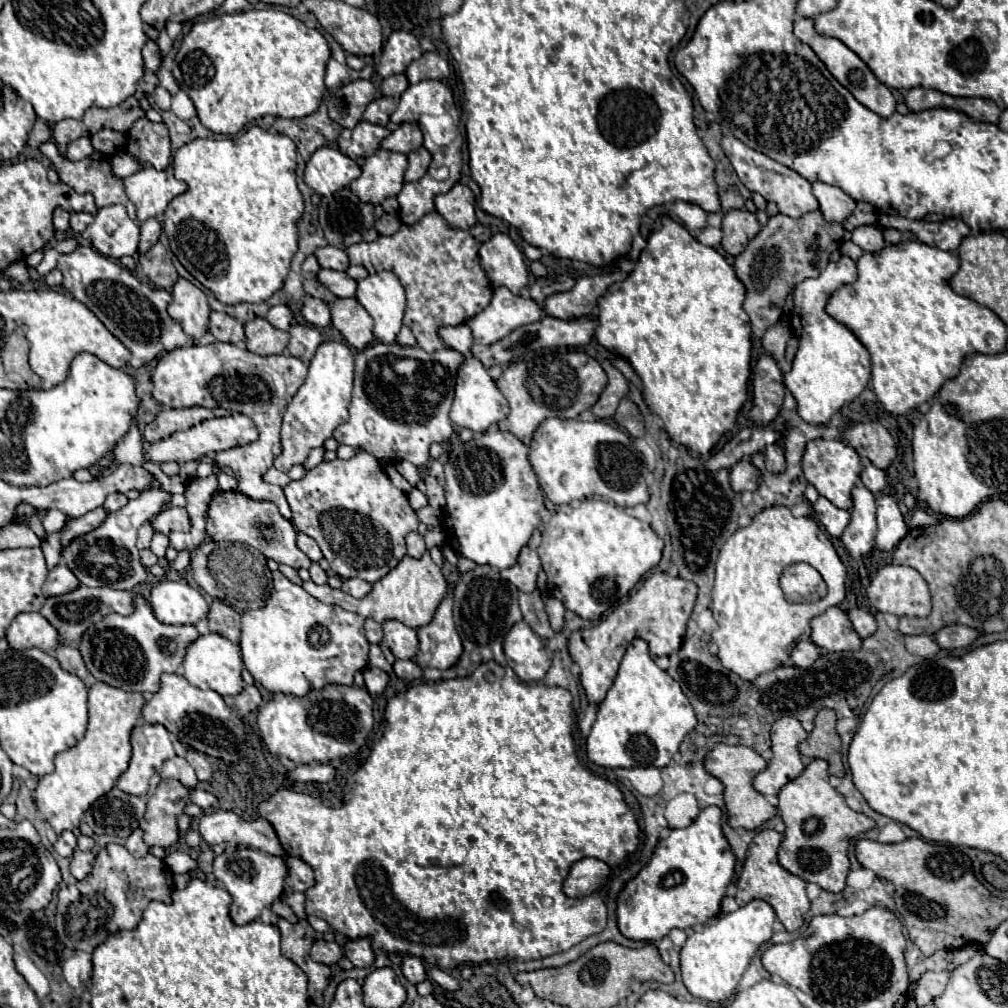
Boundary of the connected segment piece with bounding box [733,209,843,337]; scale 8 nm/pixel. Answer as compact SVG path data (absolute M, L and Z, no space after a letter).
M819 209L805 213L799 219L781 213L769 219L769 223L755 235L745 251L735 257L733 265L737 277L747 287L747 299L743 303L743 309L751 317L753 337L763 337L767 327L775 325L781 319L787 295L797 283L807 277L817 277L827 267L829 255L839 249L841 239L843 225L825 221Z

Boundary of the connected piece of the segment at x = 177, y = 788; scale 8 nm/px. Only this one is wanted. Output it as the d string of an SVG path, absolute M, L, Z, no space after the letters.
M163 779L157 785L155 795L149 797L147 801L147 813L141 819L139 827L143 829L143 841L153 847L171 847L179 839L177 831L177 817L183 813L187 801L189 787L181 785L179 781L173 779Z

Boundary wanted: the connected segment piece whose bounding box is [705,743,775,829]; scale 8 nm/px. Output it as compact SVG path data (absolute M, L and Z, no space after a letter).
M717 743L713 747L713 751L707 753L705 757L705 769L715 775L717 779L721 779L721 783L725 785L725 805L729 811L729 825L731 827L743 827L743 829L757 829L761 827L765 821L769 821L771 817L775 817L775 807L767 803L767 799L753 789L753 779L757 773L761 773L767 767L767 761L753 751L751 747L743 747L743 745L725 745L725 743Z

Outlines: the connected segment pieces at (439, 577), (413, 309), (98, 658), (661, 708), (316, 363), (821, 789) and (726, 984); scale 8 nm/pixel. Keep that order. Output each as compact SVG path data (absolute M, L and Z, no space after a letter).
M405 555L405 559L401 559L401 563L397 567L393 567L393 571L389 571L389 575L385 575L385 579L379 579L371 593L365 595L363 599L353 599L351 595L343 593L341 589L331 589L329 585L315 585L313 581L305 581L303 589L307 593L311 593L315 599L319 599L321 603L335 603L345 607L347 611L357 611L361 617L371 617L379 623L387 621L387 619L397 619L401 623L405 623L407 627L423 627L433 619L433 613L437 609L437 605L445 599L447 595L447 581L443 577L443 571L433 563L431 555L423 555L421 559L413 559L409 555Z
M429 213L413 227L401 225L391 237L381 235L373 243L361 241L345 251L351 265L359 265L359 255L365 255L365 259L361 259L365 267L373 271L393 271L399 277L407 297L403 325L413 331L421 349L439 351L445 349L445 345L437 335L437 327L465 323L483 311L493 297L493 287L477 259L479 245L469 231L453 229L439 213Z
M135 595L135 613L129 617L107 615L101 623L95 623L85 631L79 651L89 673L103 683L125 691L155 693L159 689L159 677L163 673L177 673L187 647L199 637L193 625L165 625L155 619L149 603Z
M633 639L627 647L623 661L619 665L619 673L613 681L613 687L607 691L607 697L599 703L597 719L587 737L587 757L595 765L617 769L617 767L667 767L673 761L673 755L679 751L679 743L685 739L689 731L697 725L695 711L689 705L689 699L681 691L679 683L667 675L667 671L659 669L649 655L647 643L643 639Z
M333 339L323 341L317 347L315 357L311 359L305 383L299 387L299 391L285 409L281 427L283 451L279 457L275 457L273 467L287 473L293 465L301 465L311 449L321 447L323 441L331 437L333 429L349 419L347 407L351 401L351 389L353 389L353 351L341 341Z
M813 759L805 771L789 781L779 793L779 805L783 823L785 823L785 839L779 847L779 863L801 877L807 883L817 883L825 891L839 893L845 889L845 879L851 867L849 861L849 843L857 835L875 827L875 821L863 813L853 811L843 795L839 795L829 785L827 763L823 759Z
M755 899L733 913L721 915L721 919L705 925L705 929L691 933L681 949L681 973L689 993L711 1003L721 1003L731 997L759 945L771 939L775 919L773 907Z

